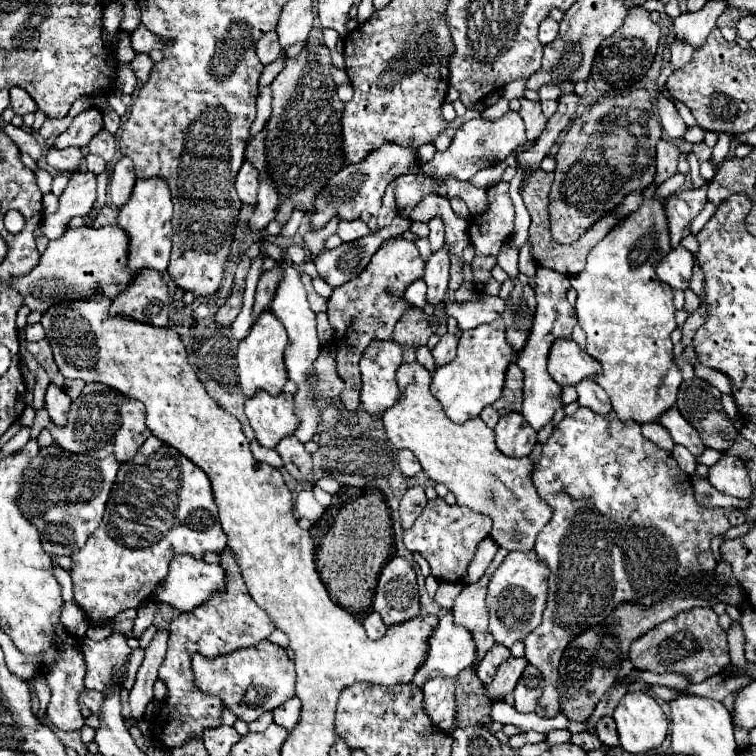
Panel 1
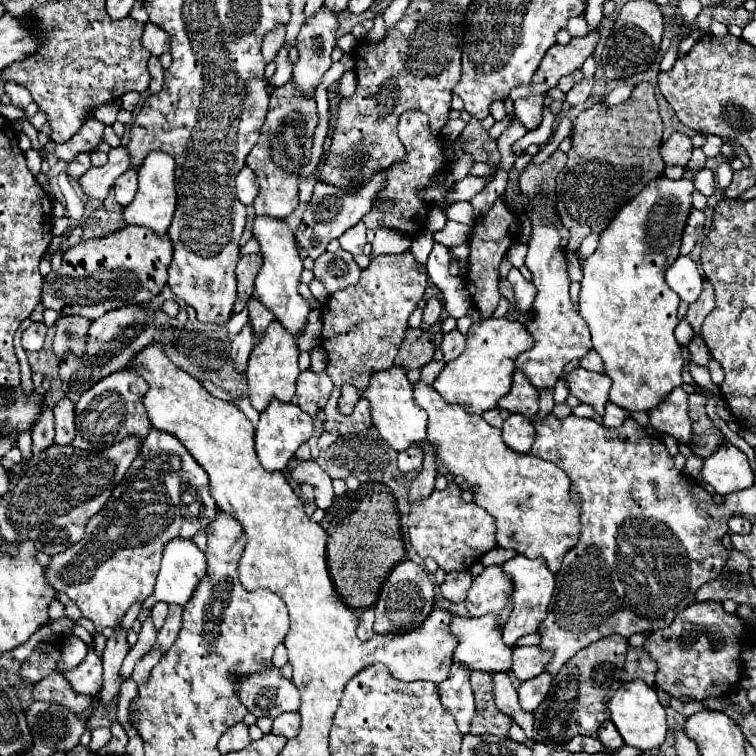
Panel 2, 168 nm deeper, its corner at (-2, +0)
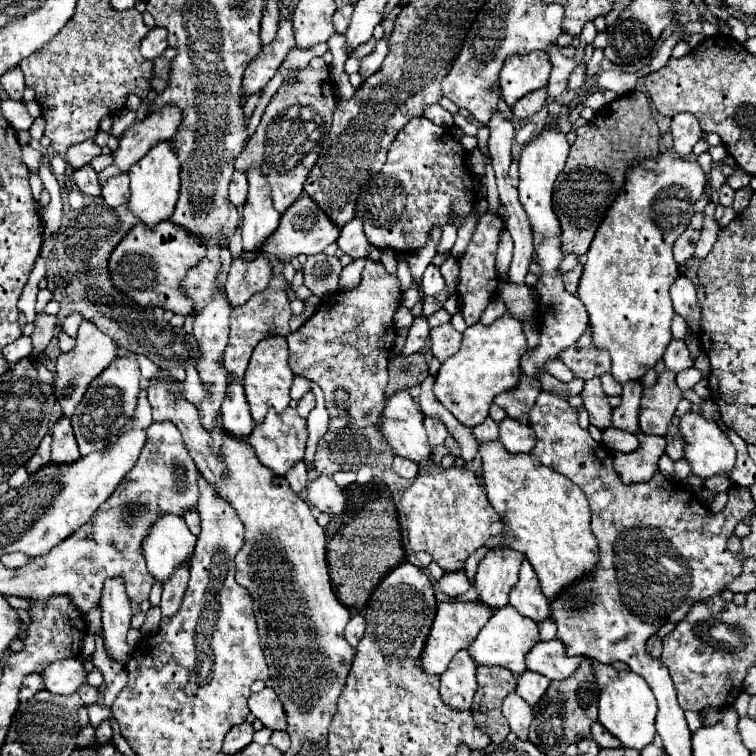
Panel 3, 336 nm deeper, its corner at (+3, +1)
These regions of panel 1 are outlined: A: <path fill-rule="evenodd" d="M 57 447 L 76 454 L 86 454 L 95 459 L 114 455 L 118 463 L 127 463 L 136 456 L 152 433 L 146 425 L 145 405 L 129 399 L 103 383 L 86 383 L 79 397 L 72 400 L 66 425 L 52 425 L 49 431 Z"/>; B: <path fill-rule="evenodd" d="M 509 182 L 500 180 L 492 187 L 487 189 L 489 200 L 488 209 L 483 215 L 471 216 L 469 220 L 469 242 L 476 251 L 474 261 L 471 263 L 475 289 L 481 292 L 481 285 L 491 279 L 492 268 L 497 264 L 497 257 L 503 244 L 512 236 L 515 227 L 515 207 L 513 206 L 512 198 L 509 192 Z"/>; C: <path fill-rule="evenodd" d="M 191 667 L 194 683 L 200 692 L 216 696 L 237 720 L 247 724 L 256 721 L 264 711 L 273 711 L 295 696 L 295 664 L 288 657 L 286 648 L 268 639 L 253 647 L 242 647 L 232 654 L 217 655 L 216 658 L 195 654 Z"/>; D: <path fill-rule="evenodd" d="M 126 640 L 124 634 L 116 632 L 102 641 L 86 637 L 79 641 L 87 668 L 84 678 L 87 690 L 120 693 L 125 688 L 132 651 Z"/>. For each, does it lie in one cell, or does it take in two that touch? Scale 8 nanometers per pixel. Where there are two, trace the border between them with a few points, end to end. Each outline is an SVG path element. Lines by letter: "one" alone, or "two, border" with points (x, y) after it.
A: one
B: one
C: one
D: one

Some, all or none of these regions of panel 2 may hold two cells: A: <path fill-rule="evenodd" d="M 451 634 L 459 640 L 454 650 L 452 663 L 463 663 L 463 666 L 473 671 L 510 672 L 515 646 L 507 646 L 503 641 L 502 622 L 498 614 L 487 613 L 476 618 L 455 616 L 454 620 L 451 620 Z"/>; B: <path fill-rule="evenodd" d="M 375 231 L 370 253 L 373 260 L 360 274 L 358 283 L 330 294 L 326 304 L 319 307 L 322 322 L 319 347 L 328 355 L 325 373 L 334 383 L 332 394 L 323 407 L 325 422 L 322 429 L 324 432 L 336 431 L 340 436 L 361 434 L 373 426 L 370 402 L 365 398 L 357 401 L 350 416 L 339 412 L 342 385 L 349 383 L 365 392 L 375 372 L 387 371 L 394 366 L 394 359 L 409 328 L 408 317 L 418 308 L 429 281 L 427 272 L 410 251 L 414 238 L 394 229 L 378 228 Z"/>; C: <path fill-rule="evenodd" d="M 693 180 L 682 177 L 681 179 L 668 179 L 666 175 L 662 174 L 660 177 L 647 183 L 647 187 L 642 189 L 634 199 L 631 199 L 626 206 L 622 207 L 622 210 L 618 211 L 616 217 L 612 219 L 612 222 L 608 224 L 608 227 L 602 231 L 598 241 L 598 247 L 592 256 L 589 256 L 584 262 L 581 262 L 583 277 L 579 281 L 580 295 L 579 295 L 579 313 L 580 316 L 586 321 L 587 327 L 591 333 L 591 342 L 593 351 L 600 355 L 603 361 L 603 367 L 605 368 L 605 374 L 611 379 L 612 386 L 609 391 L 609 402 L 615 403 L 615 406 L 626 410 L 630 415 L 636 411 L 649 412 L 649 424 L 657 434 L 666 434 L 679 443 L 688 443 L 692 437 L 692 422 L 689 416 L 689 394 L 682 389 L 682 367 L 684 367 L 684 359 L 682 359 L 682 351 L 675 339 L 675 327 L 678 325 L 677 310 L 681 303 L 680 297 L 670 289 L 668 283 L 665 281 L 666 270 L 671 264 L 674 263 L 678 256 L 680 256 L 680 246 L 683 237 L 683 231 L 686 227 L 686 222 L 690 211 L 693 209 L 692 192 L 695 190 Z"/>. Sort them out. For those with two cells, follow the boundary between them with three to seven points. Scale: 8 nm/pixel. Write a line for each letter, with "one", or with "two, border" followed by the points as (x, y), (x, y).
A: one
B: two, border (409, 251), (406, 250), (399, 254), (382, 253), (373, 259)
C: two, border (681, 386), (676, 386), (649, 412)

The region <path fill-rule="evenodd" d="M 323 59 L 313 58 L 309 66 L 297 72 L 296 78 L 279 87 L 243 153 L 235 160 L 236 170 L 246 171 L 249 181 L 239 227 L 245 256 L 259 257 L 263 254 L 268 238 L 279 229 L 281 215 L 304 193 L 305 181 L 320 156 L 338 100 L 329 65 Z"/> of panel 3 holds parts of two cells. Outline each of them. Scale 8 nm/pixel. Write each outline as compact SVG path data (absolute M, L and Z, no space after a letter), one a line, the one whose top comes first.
M313 58L309 66L297 72L296 78L279 87L243 153L235 160L236 170L256 169L264 174L273 206L282 215L304 193L305 181L320 156L322 143L331 127L338 97L332 86L329 65L323 59Z
M260 170L246 171L249 181L247 201L243 205L243 216L240 220L244 255L259 257L263 247L279 229L281 215L273 206L270 198L270 186Z

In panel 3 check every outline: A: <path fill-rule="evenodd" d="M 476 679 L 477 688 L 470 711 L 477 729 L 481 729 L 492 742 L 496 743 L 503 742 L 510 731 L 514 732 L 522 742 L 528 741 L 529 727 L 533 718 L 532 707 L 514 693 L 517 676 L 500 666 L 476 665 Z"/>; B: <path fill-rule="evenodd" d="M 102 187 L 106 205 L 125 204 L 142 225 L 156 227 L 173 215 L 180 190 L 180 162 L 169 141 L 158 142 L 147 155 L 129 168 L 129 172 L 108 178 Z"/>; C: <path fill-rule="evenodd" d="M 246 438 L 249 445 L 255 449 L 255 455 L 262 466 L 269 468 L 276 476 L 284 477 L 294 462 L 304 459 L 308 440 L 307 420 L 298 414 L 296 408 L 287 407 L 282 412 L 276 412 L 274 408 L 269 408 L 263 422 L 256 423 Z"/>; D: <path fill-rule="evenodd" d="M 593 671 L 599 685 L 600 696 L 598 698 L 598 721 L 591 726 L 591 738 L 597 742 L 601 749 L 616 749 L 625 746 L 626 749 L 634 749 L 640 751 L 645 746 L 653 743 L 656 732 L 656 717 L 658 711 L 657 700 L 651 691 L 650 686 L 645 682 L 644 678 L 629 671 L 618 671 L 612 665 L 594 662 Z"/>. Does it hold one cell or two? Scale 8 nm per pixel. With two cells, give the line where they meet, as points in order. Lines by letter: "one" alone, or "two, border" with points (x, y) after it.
A: two, border (513, 692), (511, 691), (501, 703), (501, 713), (507, 720), (510, 730)
B: two, border (126, 173), (129, 178), (129, 196), (126, 205)
C: one
D: two, border (597, 721), (610, 732), (622, 745)

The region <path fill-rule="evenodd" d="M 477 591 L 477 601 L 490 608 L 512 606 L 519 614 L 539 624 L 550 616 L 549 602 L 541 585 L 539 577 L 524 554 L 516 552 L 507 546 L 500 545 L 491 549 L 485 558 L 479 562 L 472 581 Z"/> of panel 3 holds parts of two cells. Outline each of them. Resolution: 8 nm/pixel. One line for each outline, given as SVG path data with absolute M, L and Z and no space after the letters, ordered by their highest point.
M500 545L491 549L479 562L472 581L477 601L490 608L509 605L512 588L517 584L521 563L526 556Z
M527 559L521 563L517 584L512 588L508 602L519 614L535 624L550 616L550 600L543 594L539 577Z

